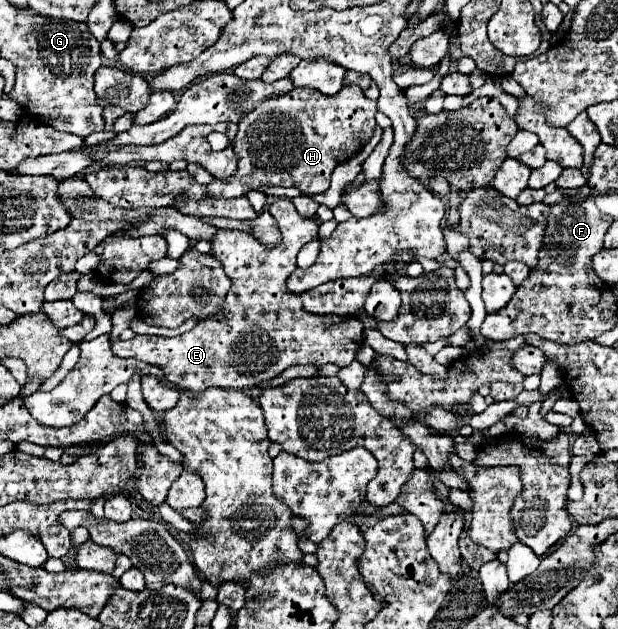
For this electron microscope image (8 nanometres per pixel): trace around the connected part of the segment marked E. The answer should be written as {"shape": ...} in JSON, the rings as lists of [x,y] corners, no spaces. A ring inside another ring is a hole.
{"shape":[[[279,197],[269,211],[283,233],[281,243],[273,249],[267,249],[243,231],[217,231],[211,239],[211,255],[233,281],[217,315],[199,321],[195,329],[171,339],[149,335],[135,335],[129,341],[115,339],[111,345],[113,355],[163,365],[167,381],[195,393],[203,393],[209,387],[255,387],[259,381],[273,379],[293,365],[319,367],[333,363],[347,367],[363,345],[363,323],[357,317],[311,315],[303,309],[301,297],[291,297],[285,285],[287,277],[297,269],[297,253],[303,245],[317,239],[319,225],[301,217],[285,197]]]}

